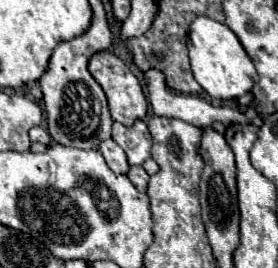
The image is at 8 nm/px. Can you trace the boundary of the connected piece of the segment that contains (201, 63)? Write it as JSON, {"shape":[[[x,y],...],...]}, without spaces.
{"shape":[[[198,16],[190,24],[190,38],[188,38],[188,50],[190,50],[190,62],[192,62],[192,74],[196,82],[218,100],[234,100],[246,92],[252,90],[256,84],[256,68],[252,60],[248,58],[244,46],[240,44],[238,36],[222,22],[212,20],[208,16]]]}

